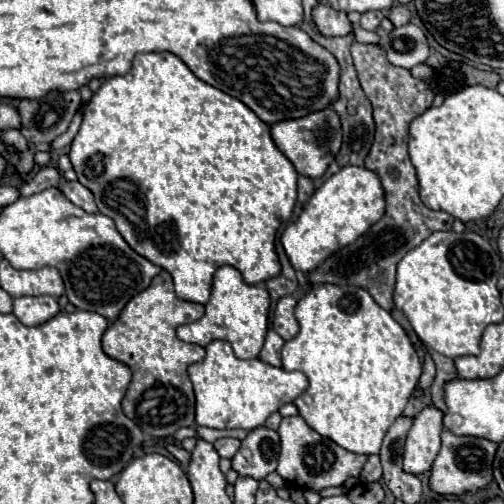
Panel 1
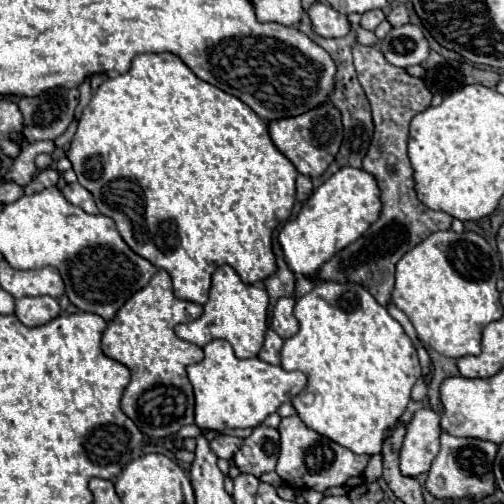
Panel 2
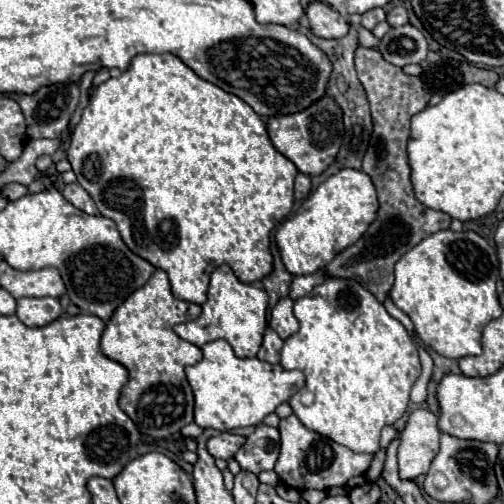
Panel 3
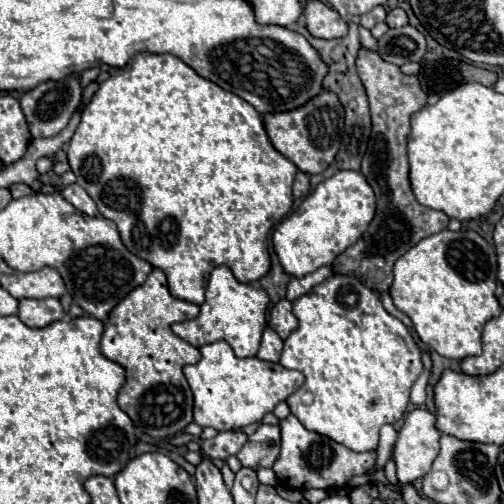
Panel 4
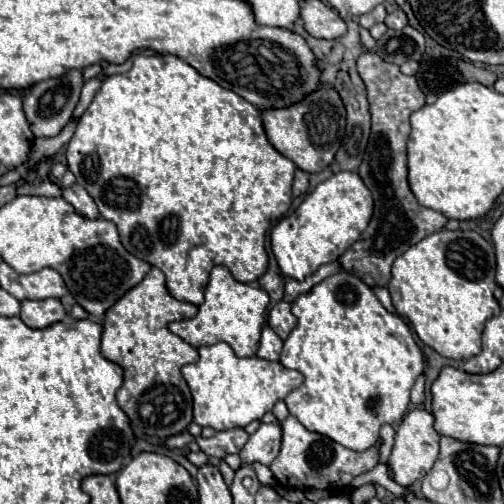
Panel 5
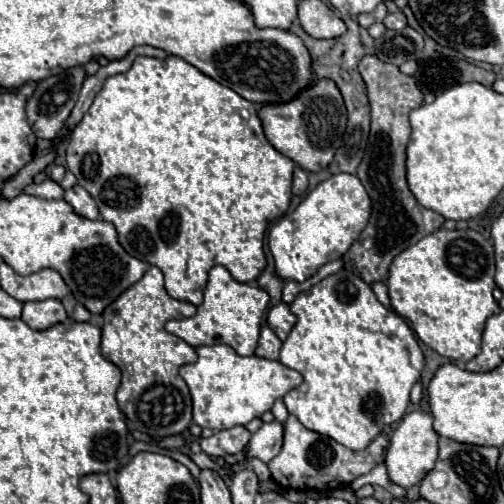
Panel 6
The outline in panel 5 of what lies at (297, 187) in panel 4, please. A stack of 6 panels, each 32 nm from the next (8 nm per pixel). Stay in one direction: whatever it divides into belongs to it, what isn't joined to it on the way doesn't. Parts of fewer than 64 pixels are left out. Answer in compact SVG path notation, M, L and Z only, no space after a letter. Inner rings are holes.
M296 170L296 176L294 176L294 188L292 188L294 196L304 196L308 192L308 172L302 172L302 170Z

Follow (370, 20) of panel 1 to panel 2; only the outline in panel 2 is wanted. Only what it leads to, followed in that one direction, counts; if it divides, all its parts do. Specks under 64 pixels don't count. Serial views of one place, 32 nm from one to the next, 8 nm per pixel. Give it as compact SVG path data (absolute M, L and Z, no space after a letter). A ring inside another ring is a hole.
M370 10L370 12L364 12L362 14L362 28L366 28L366 30L376 30L376 26L384 20L386 16L384 16L384 12L382 10Z

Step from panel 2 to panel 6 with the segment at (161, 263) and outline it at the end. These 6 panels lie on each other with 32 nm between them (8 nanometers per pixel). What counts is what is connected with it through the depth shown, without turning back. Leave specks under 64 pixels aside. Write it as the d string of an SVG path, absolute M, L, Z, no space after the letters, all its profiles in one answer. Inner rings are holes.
M136 56L132 68L124 74L110 76L102 90L96 94L92 106L80 120L80 124L74 128L72 138L68 142L68 164L70 172L76 176L78 184L88 190L88 194L96 200L100 216L106 222L112 222L118 230L118 240L124 246L124 250L138 258L144 260L152 266L158 266L166 278L166 290L172 298L190 302L194 306L200 306L204 300L204 288L208 282L208 270L216 264L226 266L232 274L234 280L238 282L250 282L256 280L262 270L266 268L266 254L264 254L264 232L266 228L276 222L280 216L290 206L292 198L292 172L294 172L294 162L280 154L264 136L258 110L252 102L244 100L238 96L234 90L218 84L216 80L204 76L200 70L196 70L192 64L184 62L178 56L166 56L166 58L150 58L150 56Z

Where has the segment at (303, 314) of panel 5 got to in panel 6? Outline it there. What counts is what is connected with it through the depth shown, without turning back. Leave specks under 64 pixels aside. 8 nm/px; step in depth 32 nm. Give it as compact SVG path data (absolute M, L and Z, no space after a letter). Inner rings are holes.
M340 270L310 290L296 296L290 304L298 318L280 350L280 362L304 376L303 383L291 390L284 404L308 430L336 440L350 450L364 450L386 424L400 422L410 404L410 390L422 374L424 356L414 332L402 316L384 308L372 288L350 270Z

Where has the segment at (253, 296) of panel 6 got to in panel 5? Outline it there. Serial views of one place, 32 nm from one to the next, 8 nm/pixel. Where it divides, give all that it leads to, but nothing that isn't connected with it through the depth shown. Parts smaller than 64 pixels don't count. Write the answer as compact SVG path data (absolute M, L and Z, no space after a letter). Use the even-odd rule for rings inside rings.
M214 266L204 294L206 300L194 318L172 322L168 328L194 348L226 342L232 346L236 356L254 356L260 344L262 326L266 322L266 308L270 302L268 294L262 288L256 288L252 284L238 282L226 266Z

